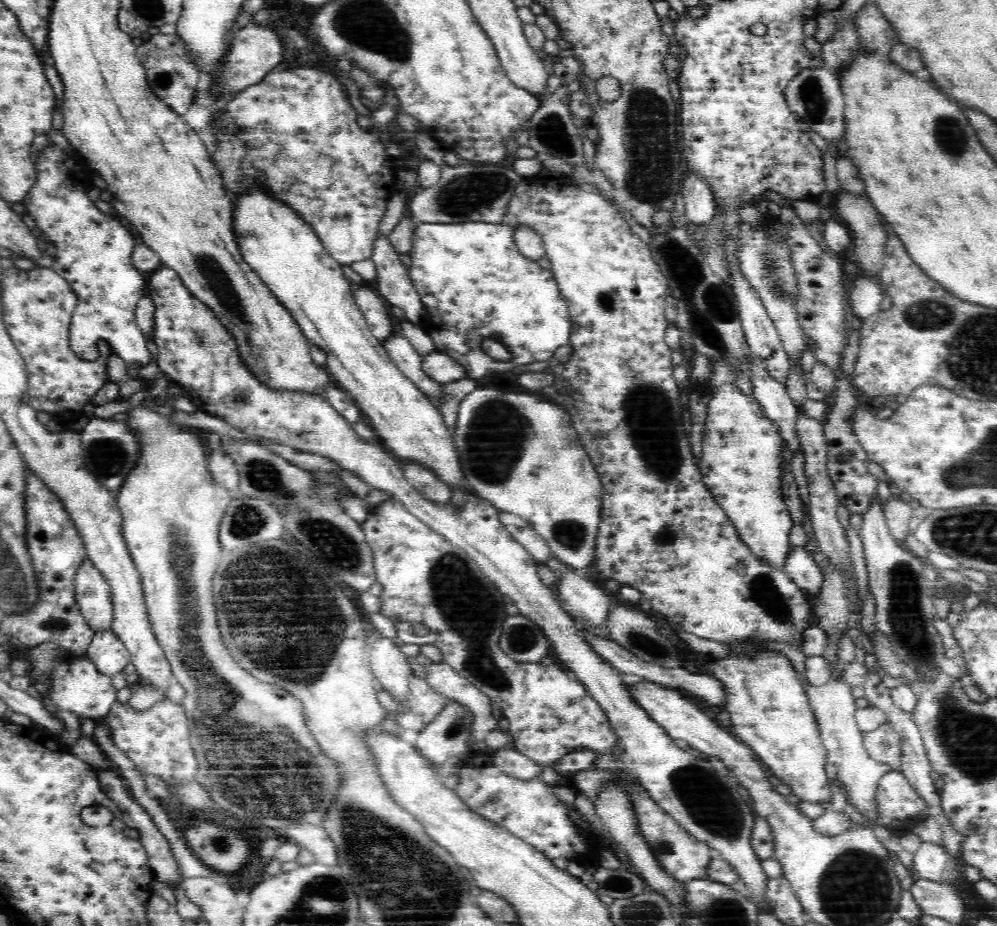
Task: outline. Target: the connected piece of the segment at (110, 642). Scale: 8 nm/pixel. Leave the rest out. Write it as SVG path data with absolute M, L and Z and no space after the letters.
M112 630L93 633L90 646L87 648L88 658L96 665L98 672L113 677L123 672L129 663L128 649L118 640Z

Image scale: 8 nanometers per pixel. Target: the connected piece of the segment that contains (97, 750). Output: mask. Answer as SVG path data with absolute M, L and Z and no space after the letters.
M83 717L83 721L81 722L81 737L70 746L69 751L76 758L87 762L95 772L104 772L111 765L112 767L114 765L102 754L101 748L96 745L93 739L94 728L94 719Z

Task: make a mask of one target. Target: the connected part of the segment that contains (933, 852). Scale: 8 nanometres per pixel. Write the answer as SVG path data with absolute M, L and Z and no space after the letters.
M922 841L920 848L915 852L913 858L914 872L918 872L920 879L940 881L944 875L948 854L942 846Z

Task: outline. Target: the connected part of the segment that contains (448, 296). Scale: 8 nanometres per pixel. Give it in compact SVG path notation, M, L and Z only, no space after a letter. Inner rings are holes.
M466 221L464 224L442 224L441 222L417 222L414 232L409 275L419 298L424 305L425 317L419 324L428 332L438 351L458 361L467 372L467 378L479 379L488 371L508 372L515 366L544 362L554 356L560 346L566 346L571 337L571 322L568 307L557 279L550 270L542 270L537 261L524 258L514 244L514 230L508 224L486 221ZM464 334L474 336L474 344L466 344ZM490 338L500 342L512 352L512 360L492 360L484 354L480 340Z

